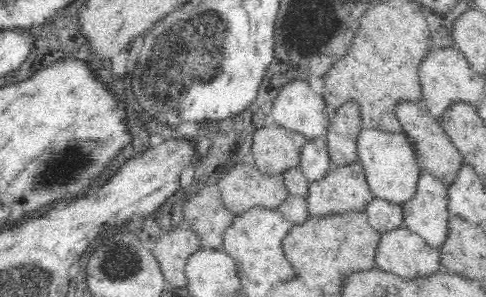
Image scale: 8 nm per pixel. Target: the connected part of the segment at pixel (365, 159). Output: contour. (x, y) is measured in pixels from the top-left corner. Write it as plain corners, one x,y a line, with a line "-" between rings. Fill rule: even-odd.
362,125
356,136
356,149
357,161
363,167
372,195
399,205
414,197
421,169
416,163
415,151
402,131
387,132

